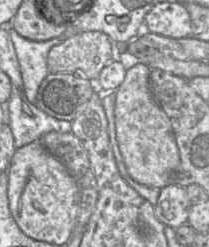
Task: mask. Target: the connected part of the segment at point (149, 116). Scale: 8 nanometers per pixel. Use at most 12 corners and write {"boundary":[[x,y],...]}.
{"boundary":[[143,63],[115,90],[115,132],[131,178],[162,189],[180,155]]}

